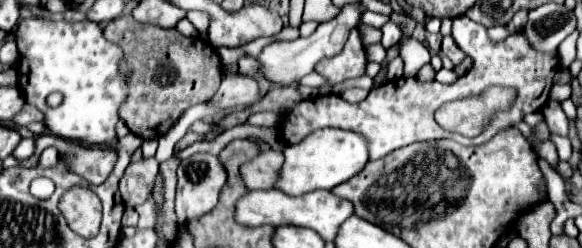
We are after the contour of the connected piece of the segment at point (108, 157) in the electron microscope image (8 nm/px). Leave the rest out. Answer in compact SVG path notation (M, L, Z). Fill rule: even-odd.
M42 134L36 138L36 154L22 162L24 168L36 164L40 152L48 146L54 146L60 152L60 156L68 160L70 170L90 184L104 182L116 164L116 152L110 146L84 146L78 142L62 140L54 134Z

